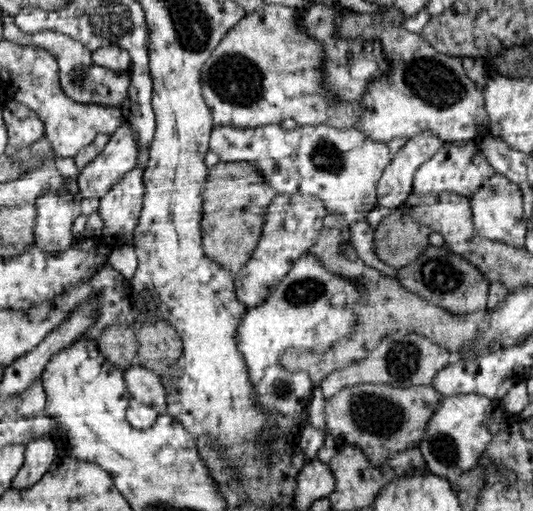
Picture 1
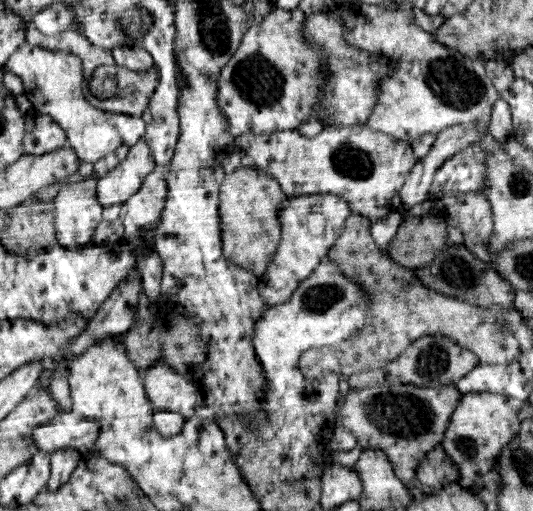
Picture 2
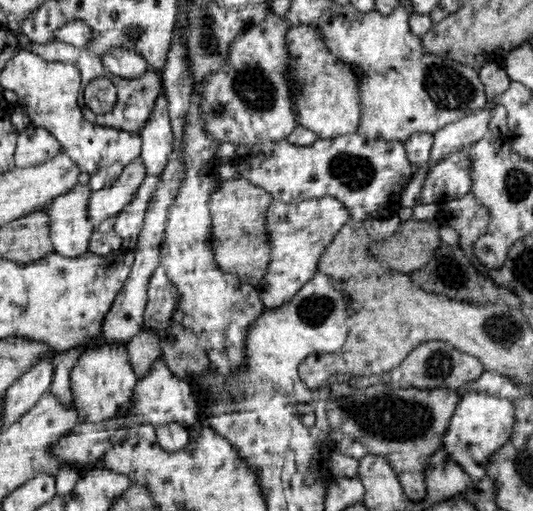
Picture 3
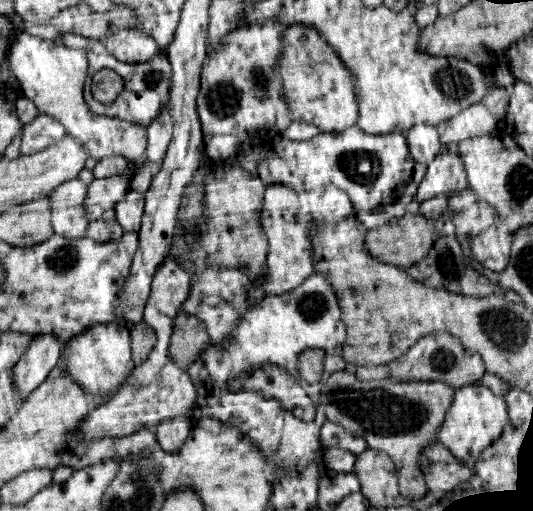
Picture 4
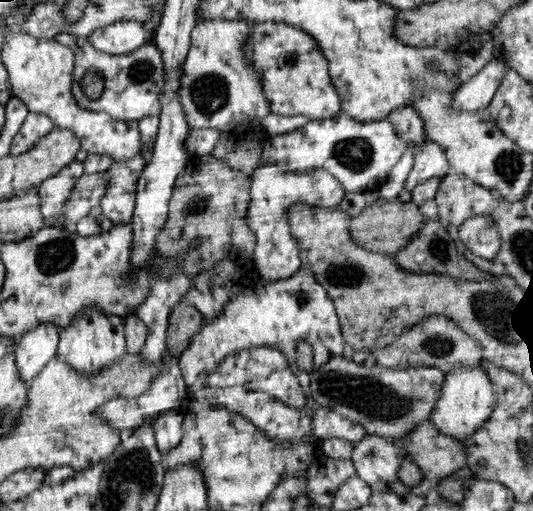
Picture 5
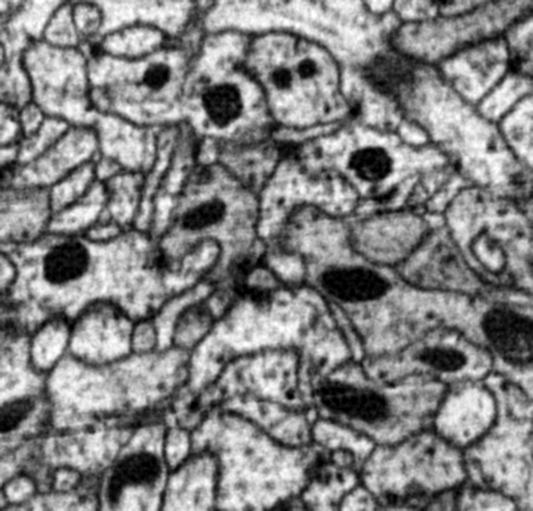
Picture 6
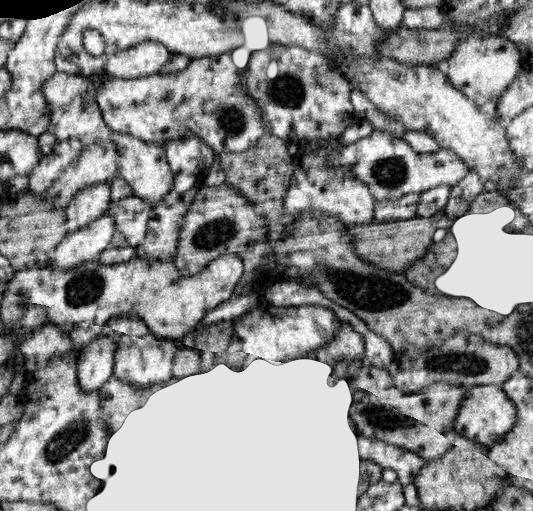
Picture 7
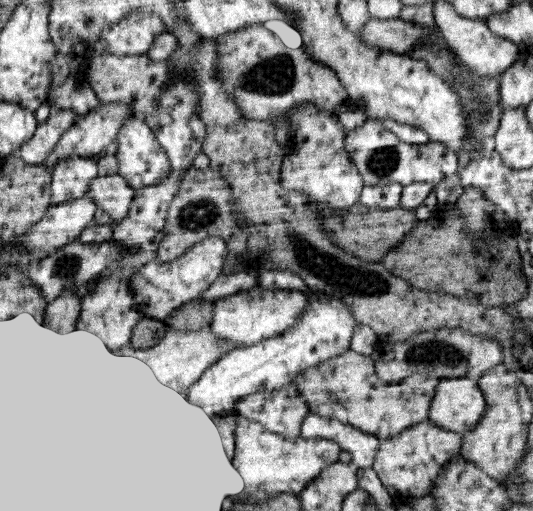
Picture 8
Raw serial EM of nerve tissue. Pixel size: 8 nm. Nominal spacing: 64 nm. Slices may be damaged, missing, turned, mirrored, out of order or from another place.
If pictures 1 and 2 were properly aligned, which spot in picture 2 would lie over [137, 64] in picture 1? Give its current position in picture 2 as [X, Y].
[159, 68]

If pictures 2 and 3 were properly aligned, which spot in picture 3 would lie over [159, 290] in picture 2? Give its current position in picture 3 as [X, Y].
[158, 300]

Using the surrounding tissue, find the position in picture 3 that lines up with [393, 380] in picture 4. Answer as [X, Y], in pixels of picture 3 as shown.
[394, 385]

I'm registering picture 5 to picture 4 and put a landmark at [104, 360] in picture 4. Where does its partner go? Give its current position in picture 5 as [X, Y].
[97, 355]

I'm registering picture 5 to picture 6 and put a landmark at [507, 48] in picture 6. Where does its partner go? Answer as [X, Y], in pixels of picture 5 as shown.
[492, 32]

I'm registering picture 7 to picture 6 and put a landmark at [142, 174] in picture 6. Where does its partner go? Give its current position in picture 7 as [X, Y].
[155, 195]

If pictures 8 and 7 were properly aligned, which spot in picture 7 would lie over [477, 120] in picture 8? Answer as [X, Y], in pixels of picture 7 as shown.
[487, 125]

